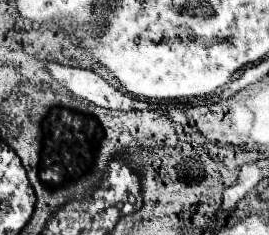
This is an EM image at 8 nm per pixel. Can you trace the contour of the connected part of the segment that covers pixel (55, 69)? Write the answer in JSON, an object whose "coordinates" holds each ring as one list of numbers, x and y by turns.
{"coordinates":[[47,61,45,63,45,67,47,67,47,71,51,73,51,77,53,79,57,79,61,85,65,85,75,97,79,97,79,99,87,99,87,101,91,101,93,105,99,105,99,107,107,107,107,109,119,109,119,111,129,111,129,109,141,109,141,101,139,99,148,100,152,103,162,103,164,101,174,101,171,99,162,100,162,101,151,101,150,99,144,97,137,97,135,95,131,95,131,93,123,93,121,89,117,89,117,87,113,87,111,83,107,83,101,75,97,75,95,71,91,71,91,69,79,69,79,67,67,67,67,65,59,65,59,63,55,63,55,61]]}

